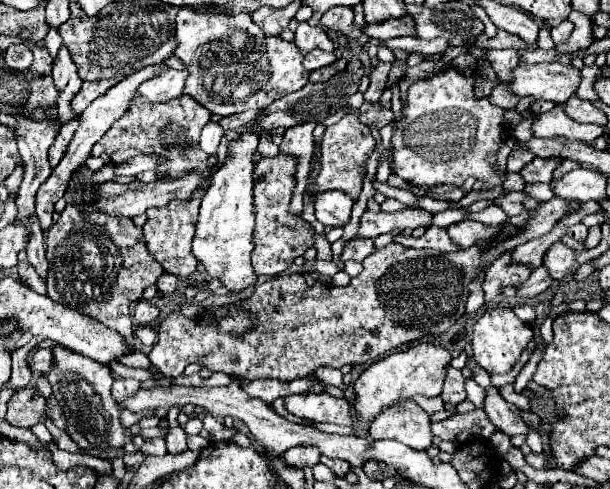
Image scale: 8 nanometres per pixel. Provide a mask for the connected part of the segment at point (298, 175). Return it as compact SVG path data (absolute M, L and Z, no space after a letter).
M303 123L299 127L291 127L283 135L283 143L279 145L279 151L295 157L297 159L297 171L295 171L295 189L293 197L289 203L289 213L291 215L301 215L303 213L303 195L307 189L307 177L311 171L311 157L315 149L315 139L313 139L313 123Z

